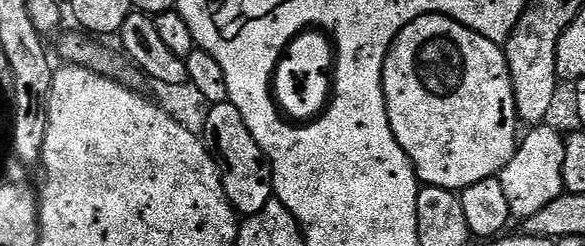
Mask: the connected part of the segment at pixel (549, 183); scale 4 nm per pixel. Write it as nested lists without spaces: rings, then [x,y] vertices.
[[[535,127],[531,133],[518,142],[515,157],[498,175],[500,183],[505,187],[505,199],[509,199],[509,211],[512,218],[522,219],[529,215],[537,215],[541,207],[553,203],[565,191],[563,188],[563,168],[565,167],[565,151],[567,143],[564,134],[548,127]]]

